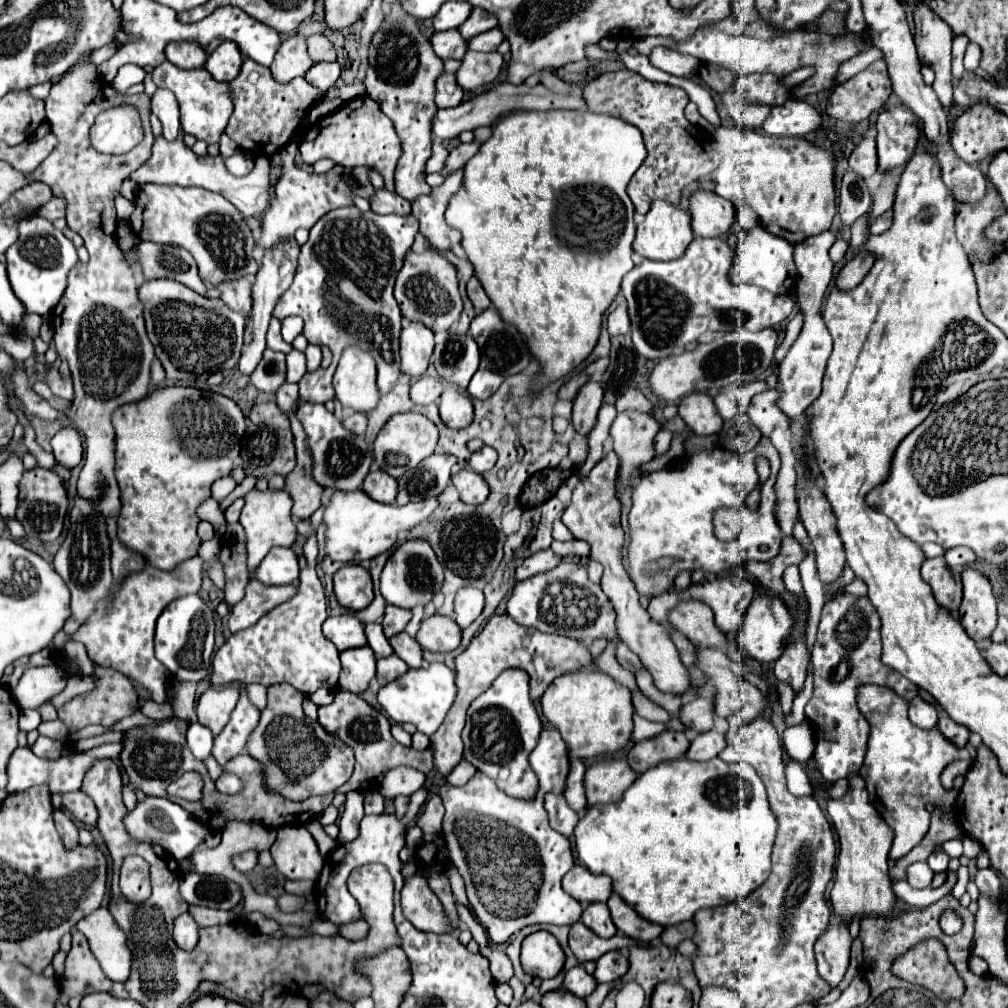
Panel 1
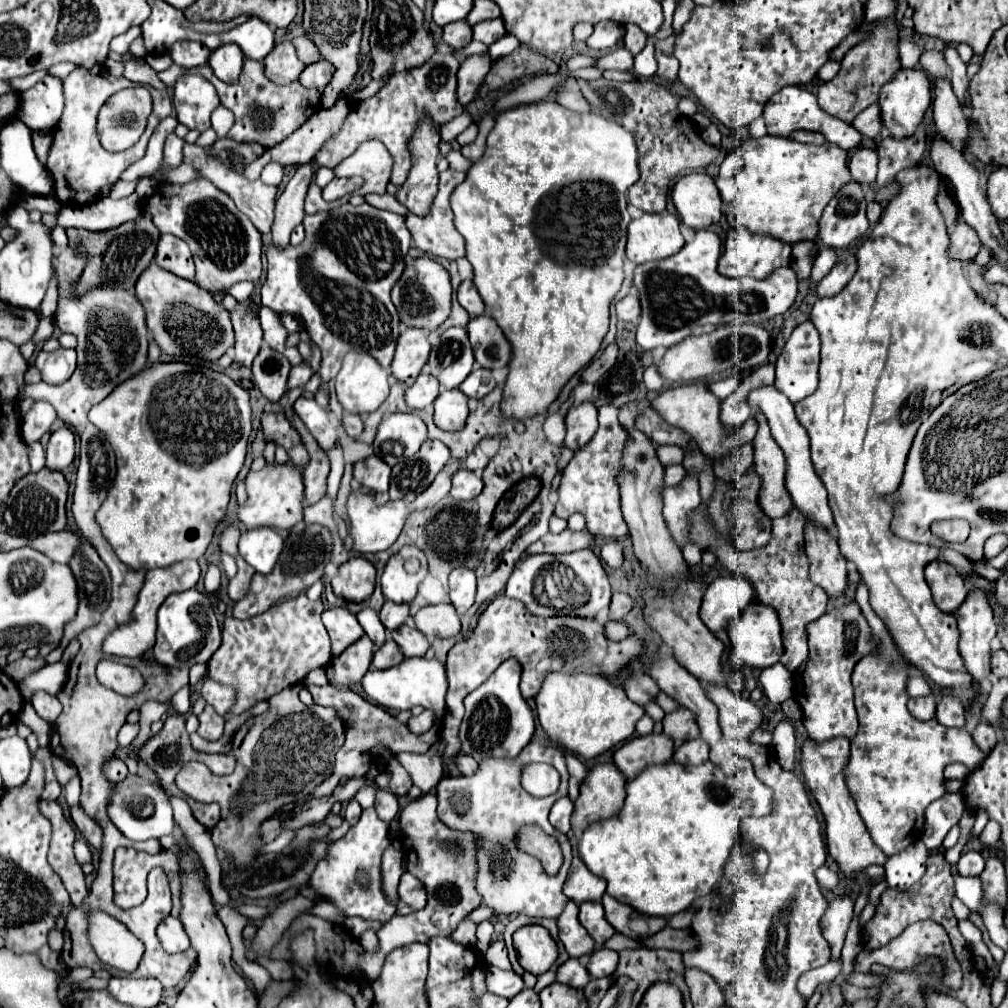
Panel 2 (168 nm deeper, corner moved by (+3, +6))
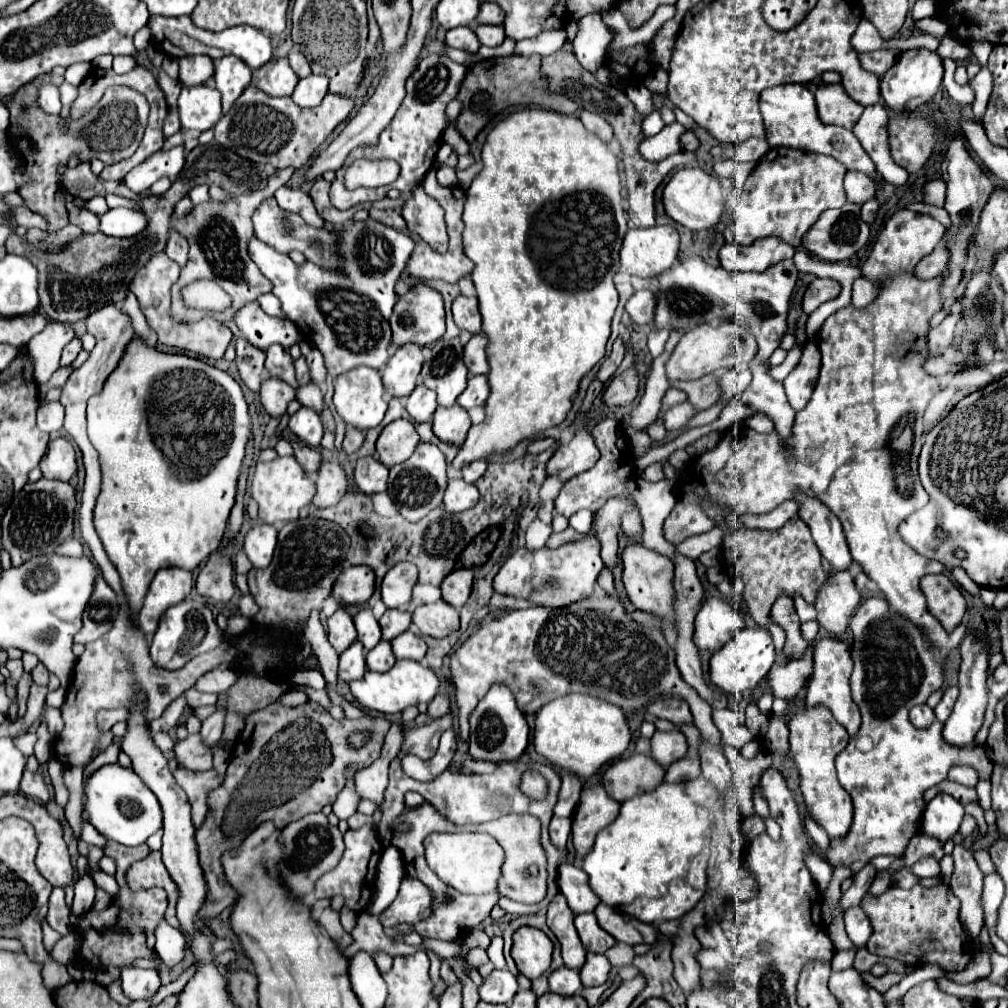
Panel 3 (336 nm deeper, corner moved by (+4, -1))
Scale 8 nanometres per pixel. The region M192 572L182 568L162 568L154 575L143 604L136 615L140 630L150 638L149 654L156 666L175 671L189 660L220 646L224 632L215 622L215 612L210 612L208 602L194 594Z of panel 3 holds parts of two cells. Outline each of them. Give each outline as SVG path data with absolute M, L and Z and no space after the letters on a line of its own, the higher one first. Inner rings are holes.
M162 568L154 575L143 604L136 615L136 623L145 635L156 633L160 617L165 610L194 594L195 581L192 572L182 568Z
M191 594L184 601L168 607L160 617L156 633L150 638L149 654L156 666L164 670L175 671L186 665L189 660L220 646L224 632L215 622L215 612L210 612L208 602L196 594Z

